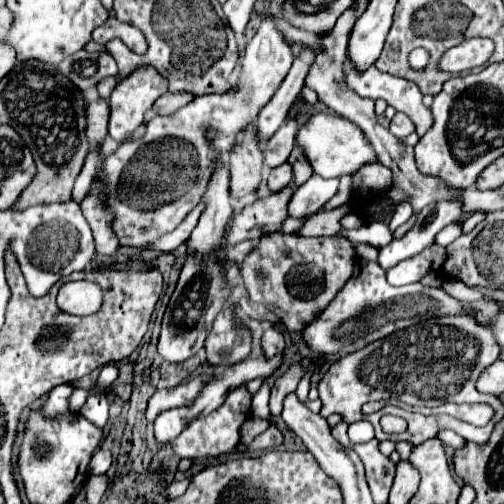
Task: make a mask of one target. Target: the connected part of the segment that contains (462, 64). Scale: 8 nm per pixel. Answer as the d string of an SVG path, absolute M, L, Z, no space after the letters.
M468 39L460 47L448 49L440 59L440 69L461 74L474 67L480 67L488 61L494 51L494 43L490 39Z

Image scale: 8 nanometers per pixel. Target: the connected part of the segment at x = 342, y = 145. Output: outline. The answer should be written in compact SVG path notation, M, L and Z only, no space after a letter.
M330 113L312 115L306 121L306 125L300 127L300 131L296 135L296 145L300 145L304 149L314 173L322 175L324 179L352 175L362 165L378 161L376 151L372 149L372 143L364 137L364 131L358 125L352 125L352 121L348 121L340 115L330 115Z

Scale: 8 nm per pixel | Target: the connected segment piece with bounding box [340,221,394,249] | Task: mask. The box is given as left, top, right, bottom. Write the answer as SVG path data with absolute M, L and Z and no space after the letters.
M366 221L362 229L354 229L354 231L340 231L340 235L352 239L352 243L370 243L374 245L376 249L382 249L384 245L388 245L394 237L392 237L392 231L386 223L372 223L372 221Z

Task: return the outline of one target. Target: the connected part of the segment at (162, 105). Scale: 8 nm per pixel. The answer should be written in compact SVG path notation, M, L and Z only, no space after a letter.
M166 93L162 97L156 99L156 103L152 105L152 111L156 115L170 115L174 111L178 111L180 107L184 107L188 101L192 101L190 93Z

